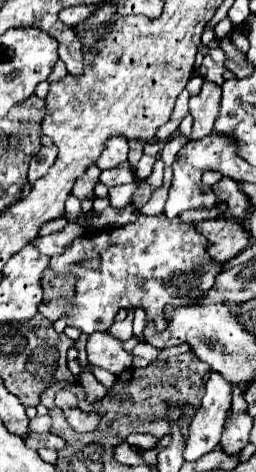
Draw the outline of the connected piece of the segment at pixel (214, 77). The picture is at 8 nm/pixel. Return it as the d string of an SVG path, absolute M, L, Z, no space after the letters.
M208 55L204 57L204 63L202 63L202 67L200 67L202 79L206 79L206 81L210 81L210 83L214 83L214 85L222 85L222 83L224 83L224 79L222 79L222 73L224 73L224 71L226 71L226 69L224 69L222 63L214 63Z

